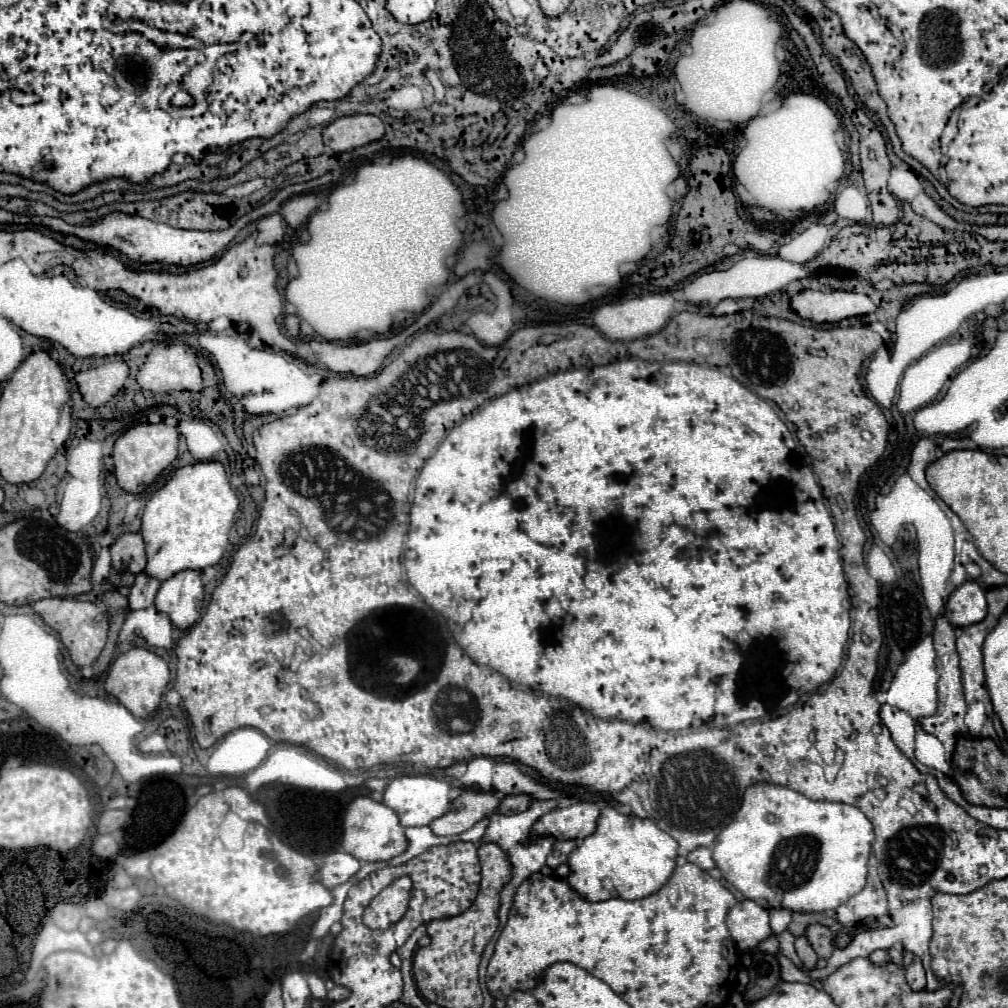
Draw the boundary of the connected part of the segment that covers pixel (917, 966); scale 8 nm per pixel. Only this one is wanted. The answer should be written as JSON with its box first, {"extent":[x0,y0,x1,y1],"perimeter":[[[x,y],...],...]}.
{"extent":[906,958,926,990],"perimeter":[[[918,958],[912,960],[912,964],[906,968],[906,980],[910,984],[912,990],[922,990],[926,986],[926,978],[924,978],[924,966]]]}

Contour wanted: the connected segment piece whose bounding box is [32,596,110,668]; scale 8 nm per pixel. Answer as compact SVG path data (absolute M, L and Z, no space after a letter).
M74 596L68 598L44 598L32 604L32 608L44 618L44 622L48 626L52 626L54 630L60 632L60 640L62 644L68 648L72 660L86 668L90 666L102 652L104 644L106 644L106 636L108 636L108 612L102 604L94 604L94 602L82 602Z

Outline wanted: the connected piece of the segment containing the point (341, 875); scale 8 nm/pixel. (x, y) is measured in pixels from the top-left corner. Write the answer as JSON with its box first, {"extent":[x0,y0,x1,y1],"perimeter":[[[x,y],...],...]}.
{"extent":[316,852,360,888],"perimeter":[[[332,852],[332,854],[326,854],[322,860],[324,864],[318,866],[316,878],[328,888],[344,884],[360,868],[360,862],[354,856],[350,856],[348,852]]]}

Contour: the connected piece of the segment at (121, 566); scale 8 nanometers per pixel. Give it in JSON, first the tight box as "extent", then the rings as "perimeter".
{"extent":[110,532,146,574],"perimeter":[[[124,532],[112,544],[110,554],[116,570],[130,570],[138,574],[146,568],[146,542],[140,532]]]}

